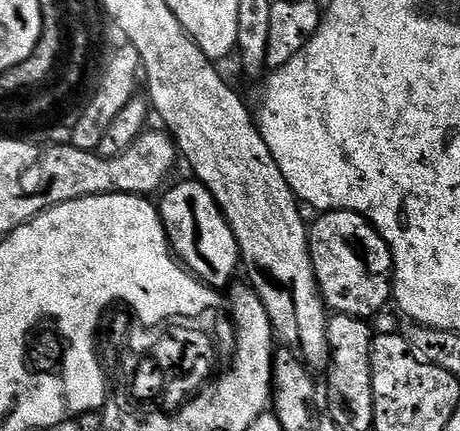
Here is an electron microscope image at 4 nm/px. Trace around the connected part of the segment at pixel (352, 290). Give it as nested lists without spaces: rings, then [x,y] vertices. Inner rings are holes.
[[[339,210],[335,212],[325,212],[319,217],[321,220],[316,220],[313,224],[310,224],[310,231],[308,233],[308,253],[312,256],[312,273],[315,276],[316,287],[321,297],[326,298],[326,304],[329,309],[335,310],[342,316],[358,316],[361,318],[371,317],[371,312],[376,312],[384,304],[384,287],[389,287],[390,284],[390,256],[388,251],[388,245],[384,243],[380,233],[375,228],[366,230],[366,226],[362,226],[362,221],[365,217],[359,216],[356,212],[341,212]]]

